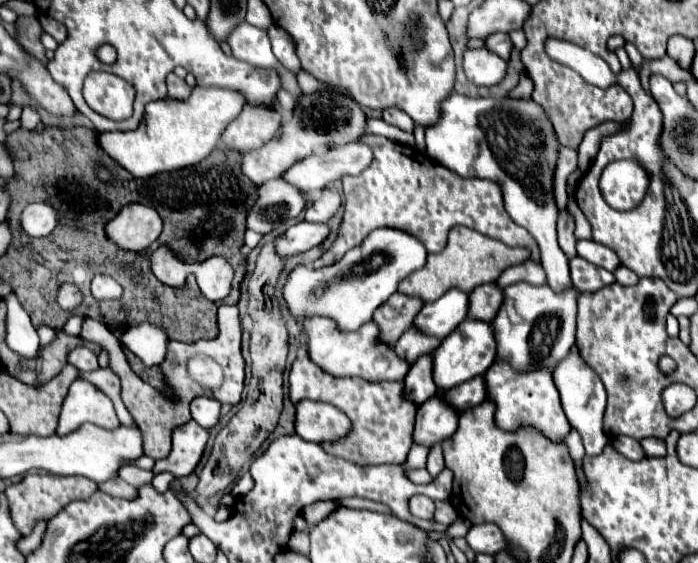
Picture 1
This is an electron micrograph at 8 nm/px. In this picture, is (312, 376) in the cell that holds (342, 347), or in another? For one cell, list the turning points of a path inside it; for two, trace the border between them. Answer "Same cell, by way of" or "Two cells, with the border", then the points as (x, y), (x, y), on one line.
Two cells, with the border (304, 347), (306, 347), (310, 359), (320, 369), (327, 371), (334, 377), (359, 377), (369, 382), (403, 381)

